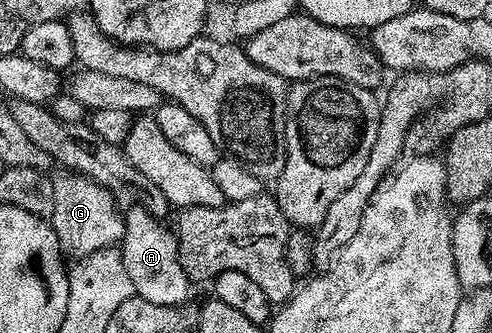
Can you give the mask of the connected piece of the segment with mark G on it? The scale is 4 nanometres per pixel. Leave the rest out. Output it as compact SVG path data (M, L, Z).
M61 169L58 172L58 175L52 176L55 189L55 213L51 222L62 252L66 256L73 255L74 260L79 260L96 251L102 251L104 247L117 247L121 242L121 238L117 235L117 219L123 214L122 208L117 207L118 200L107 188L91 181L85 175L79 175L68 169Z

